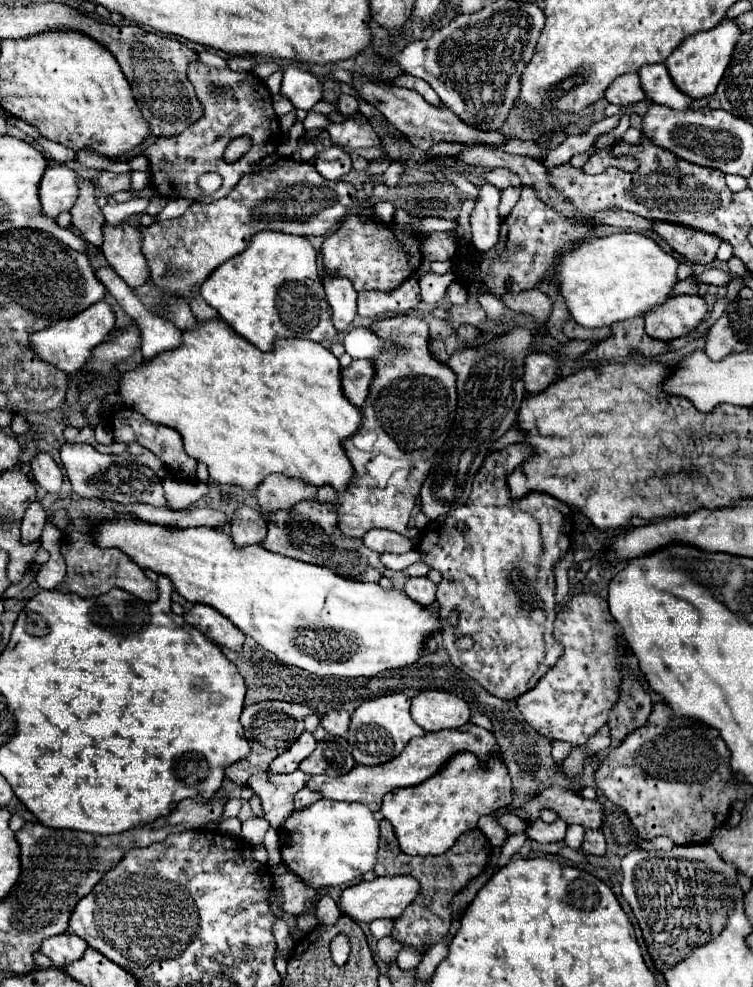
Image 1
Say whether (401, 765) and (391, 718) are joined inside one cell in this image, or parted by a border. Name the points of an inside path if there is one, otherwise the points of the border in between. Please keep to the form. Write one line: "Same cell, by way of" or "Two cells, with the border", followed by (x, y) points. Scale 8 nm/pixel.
Two cells, with the border (357, 765), (377, 766), (378, 764), (385, 764), (399, 756), (414, 738), (425, 736), (427, 733)

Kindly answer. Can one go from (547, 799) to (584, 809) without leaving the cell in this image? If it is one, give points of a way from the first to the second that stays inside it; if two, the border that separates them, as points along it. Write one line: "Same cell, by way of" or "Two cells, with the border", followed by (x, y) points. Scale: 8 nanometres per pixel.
Same cell, by way of (571, 813)

